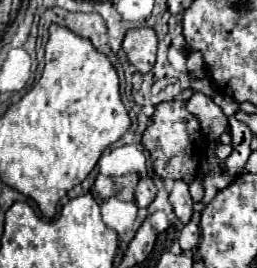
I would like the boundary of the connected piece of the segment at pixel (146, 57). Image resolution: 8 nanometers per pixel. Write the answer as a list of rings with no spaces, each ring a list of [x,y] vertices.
[[[149,27],[131,29],[123,39],[123,51],[127,53],[129,63],[139,73],[149,73],[155,65],[157,53],[157,35]]]

